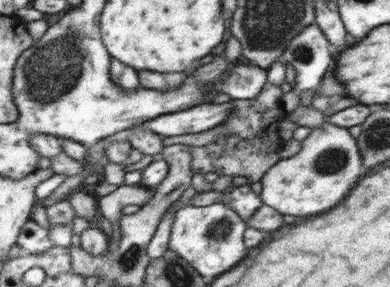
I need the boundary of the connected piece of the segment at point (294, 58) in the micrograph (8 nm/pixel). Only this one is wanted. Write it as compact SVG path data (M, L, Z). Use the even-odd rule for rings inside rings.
M311 23L301 29L299 35L293 37L281 53L281 59L293 66L295 70L295 84L290 92L282 95L281 105L291 112L297 107L299 95L303 91L316 89L331 65L331 51L329 41L321 29Z

